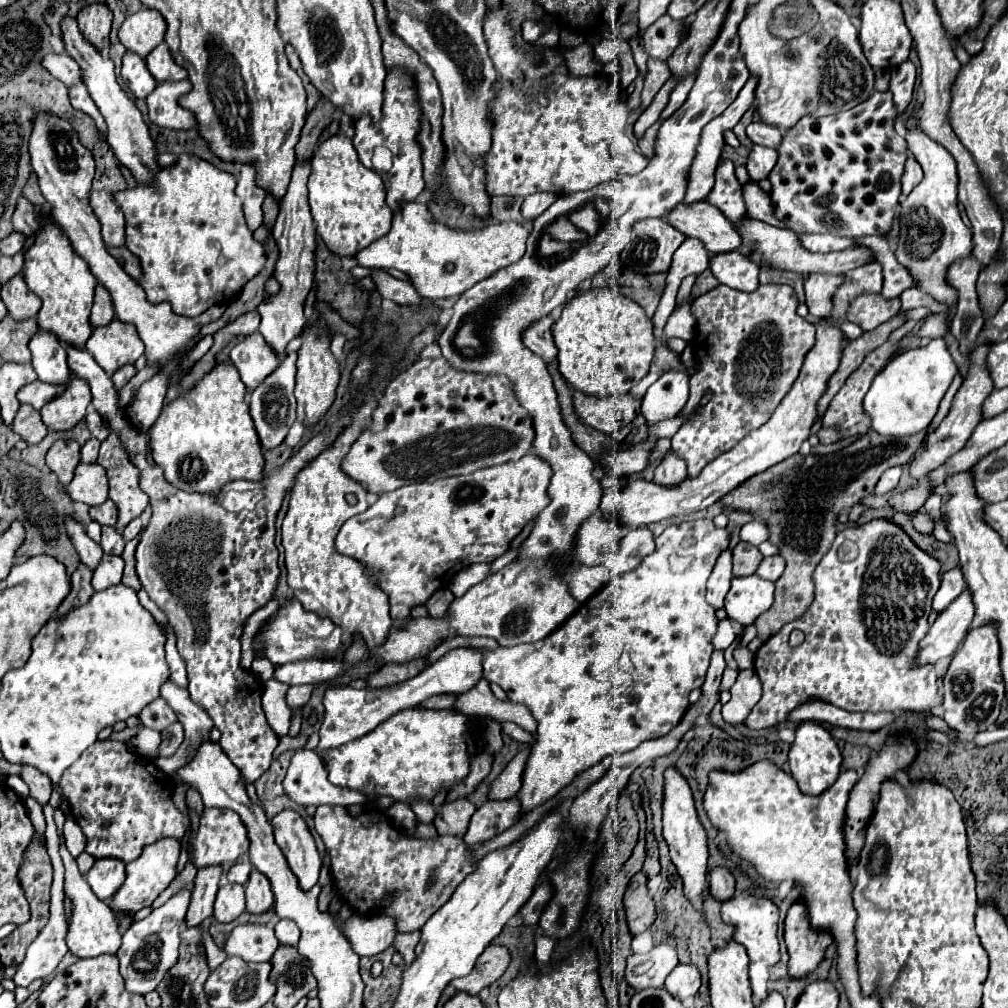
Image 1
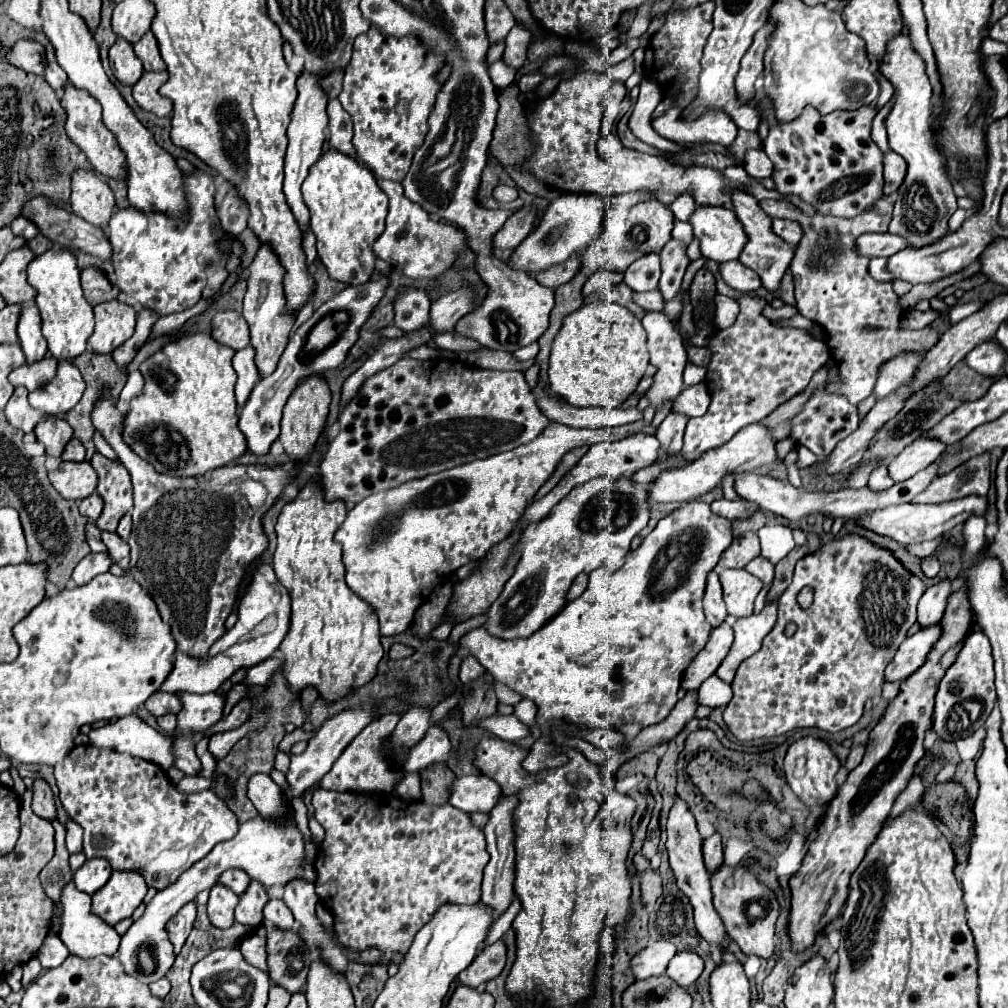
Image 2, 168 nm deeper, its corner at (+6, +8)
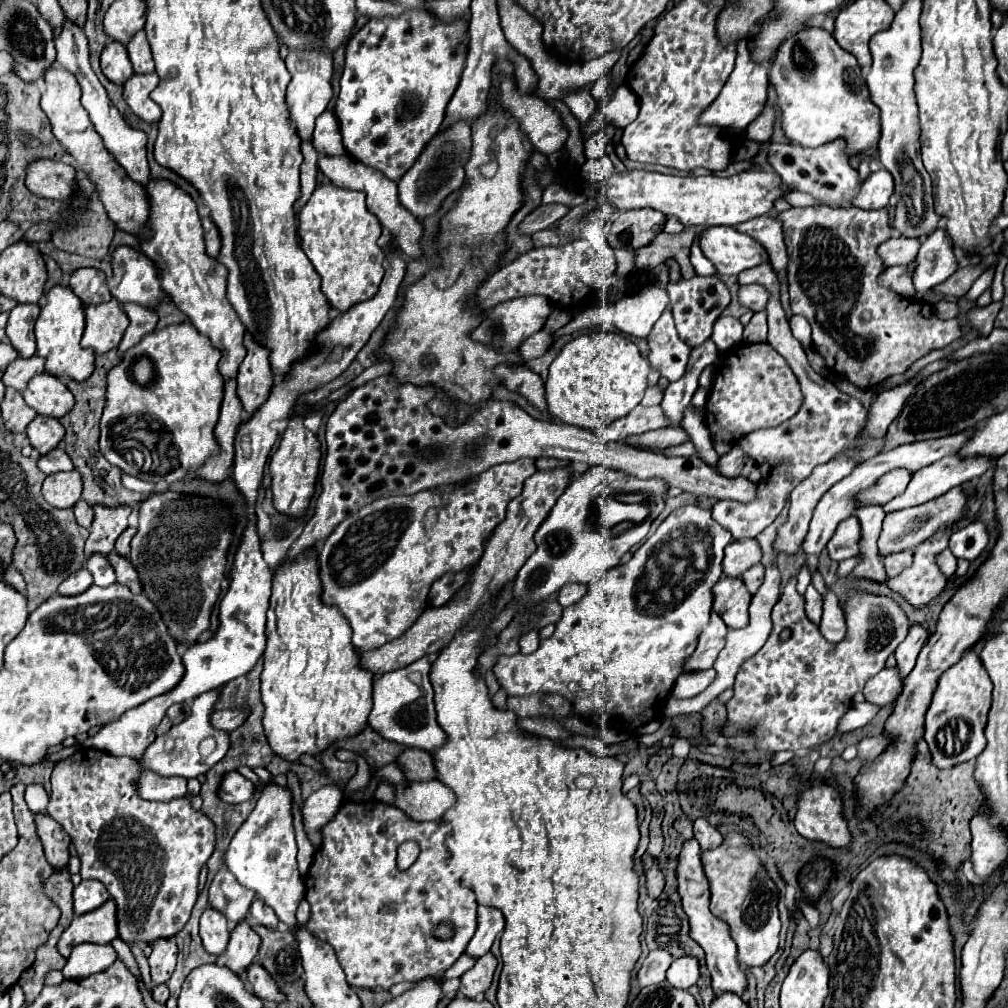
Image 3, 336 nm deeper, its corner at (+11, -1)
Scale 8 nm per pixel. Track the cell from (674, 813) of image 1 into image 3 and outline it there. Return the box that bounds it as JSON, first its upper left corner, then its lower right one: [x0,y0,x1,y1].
[677,839,747,997]

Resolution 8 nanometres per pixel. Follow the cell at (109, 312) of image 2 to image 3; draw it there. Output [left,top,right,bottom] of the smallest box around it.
[81,299,129,353]

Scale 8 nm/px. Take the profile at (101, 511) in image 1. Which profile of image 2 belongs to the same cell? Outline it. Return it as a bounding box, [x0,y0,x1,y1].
[80,492,104,520]

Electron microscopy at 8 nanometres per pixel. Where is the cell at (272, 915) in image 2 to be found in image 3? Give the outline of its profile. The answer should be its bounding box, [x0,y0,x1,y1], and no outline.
[246,899,279,929]

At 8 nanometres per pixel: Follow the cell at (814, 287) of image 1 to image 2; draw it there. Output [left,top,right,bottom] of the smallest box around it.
[760,198,938,406]

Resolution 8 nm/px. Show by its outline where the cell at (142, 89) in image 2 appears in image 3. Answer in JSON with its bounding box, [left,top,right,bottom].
[123,73,161,123]

